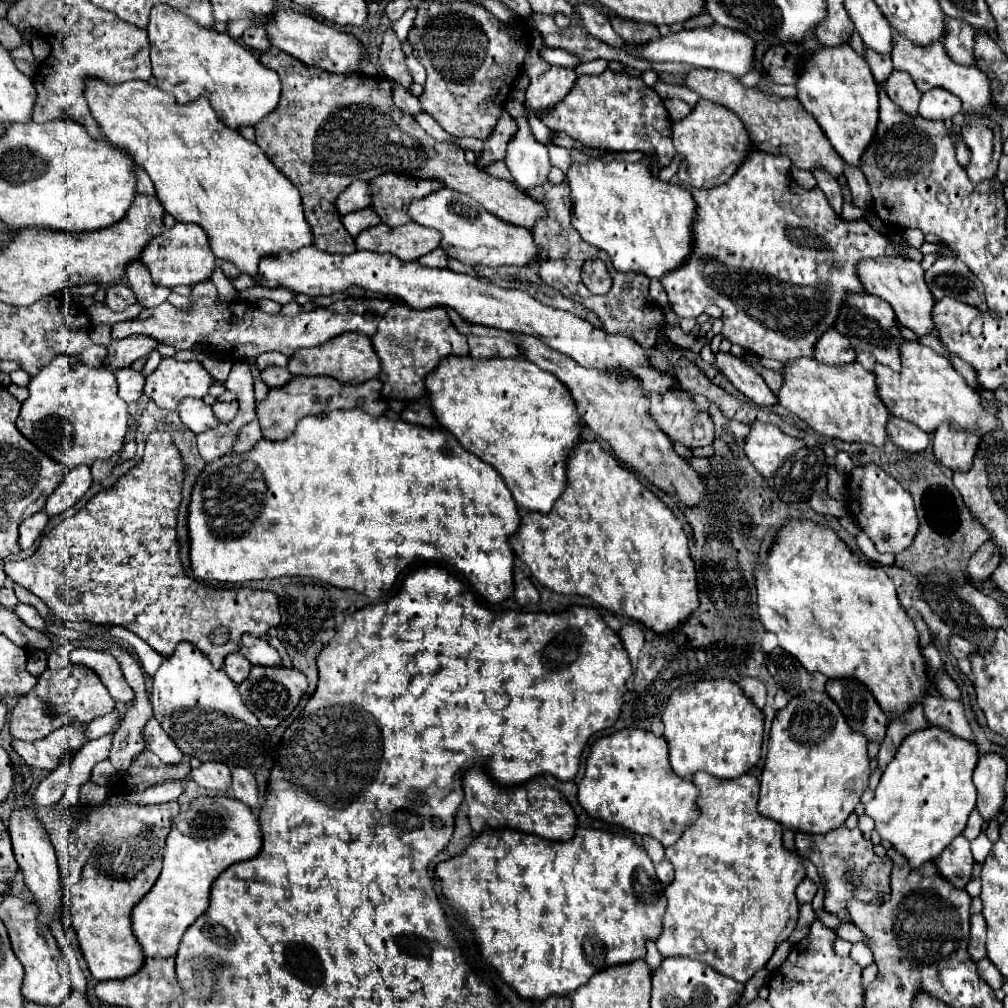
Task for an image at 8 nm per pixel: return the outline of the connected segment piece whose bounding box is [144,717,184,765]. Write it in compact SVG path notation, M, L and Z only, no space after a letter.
M152 717L144 727L144 737L148 743L148 750L156 753L166 765L176 765L184 759L182 751L174 745L174 741L164 733L160 723Z

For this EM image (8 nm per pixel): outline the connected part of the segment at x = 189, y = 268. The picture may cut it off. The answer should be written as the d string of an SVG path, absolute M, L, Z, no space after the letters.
M176 223L174 227L166 229L144 247L140 259L144 259L144 263L148 265L154 283L164 287L202 283L210 279L216 265L216 257L210 249L208 237L204 235L202 227L196 227L196 223Z

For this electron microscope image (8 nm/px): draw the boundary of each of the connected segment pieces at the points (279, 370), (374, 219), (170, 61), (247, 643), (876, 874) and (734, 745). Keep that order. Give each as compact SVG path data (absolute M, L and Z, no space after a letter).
M272 365L272 367L262 369L262 371L260 371L260 377L262 377L262 381L264 381L268 387L280 387L280 385L284 385L284 383L288 381L288 377L292 377L292 375L290 375L290 371L288 371L286 367L276 367L276 365Z
M370 207L360 209L360 211L354 211L354 213L348 213L348 215L342 217L342 225L344 225L344 229L352 237L356 237L360 231L364 231L368 227L374 227L378 223L380 223L380 217L376 213L372 213Z
M154 5L150 11L150 23L146 27L150 39L150 59L152 73L158 79L158 87L178 99L178 103L192 103L198 97L208 97L216 115L232 129L240 129L242 125L254 127L268 111L276 107L280 101L280 79L278 75L264 67L244 45L236 43L228 33L218 33L214 29L202 27L178 9L170 5Z
M244 635L240 653L242 653L252 665L260 665L260 667L276 667L276 665L280 665L280 655L278 655L278 651L276 651L268 641L264 641L264 639L260 639L260 637Z
M838 827L824 837L814 837L806 833L798 833L798 853L808 857L820 875L820 881L824 885L824 905L826 911L838 913L838 917L846 923L850 923L850 915L846 911L848 899L858 899L858 901L872 901L878 895L886 895L890 891L890 871L892 871L892 861L890 857L880 857L874 853L872 841L862 837L862 831L856 829L846 829Z
M730 679L698 681L688 689L676 689L662 713L662 723L666 727L664 737L670 745L670 765L680 777L690 779L696 771L708 771L720 779L732 779L750 771L760 759L764 739L764 713L744 695L738 683Z

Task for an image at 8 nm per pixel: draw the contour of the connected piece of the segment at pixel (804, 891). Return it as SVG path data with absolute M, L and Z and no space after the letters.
M806 877L806 879L796 887L796 899L798 899L798 903L800 903L800 905L802 905L802 903L812 903L816 891L818 891L816 883Z

